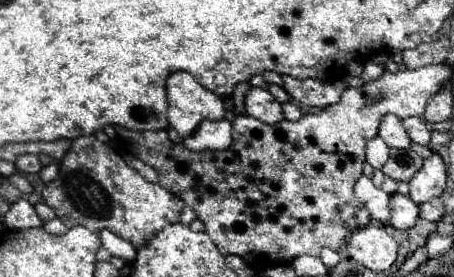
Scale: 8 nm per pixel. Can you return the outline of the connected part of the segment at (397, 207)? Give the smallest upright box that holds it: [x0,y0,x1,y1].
[391,195,419,229]

